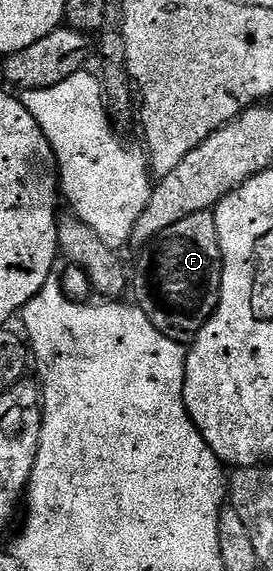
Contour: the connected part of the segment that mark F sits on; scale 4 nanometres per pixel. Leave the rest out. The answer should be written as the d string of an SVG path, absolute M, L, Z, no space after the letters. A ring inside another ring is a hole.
M213 210L192 213L192 217L184 217L184 221L176 221L168 229L164 229L145 248L146 256L142 259L142 268L138 276L132 279L132 295L136 298L136 305L172 341L189 345L194 342L194 336L202 326L212 317L218 304L220 289L222 288L222 254L220 241L216 233L216 221Z

